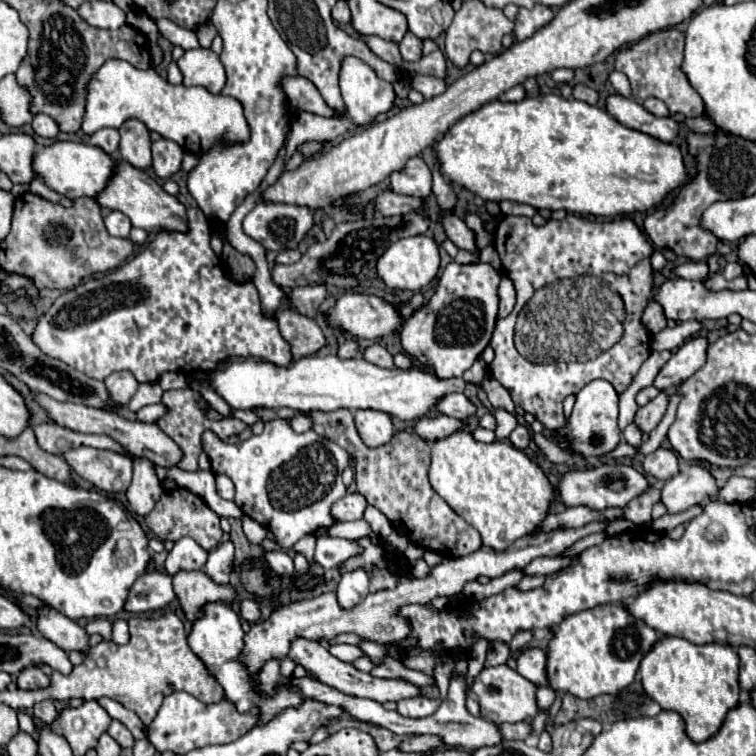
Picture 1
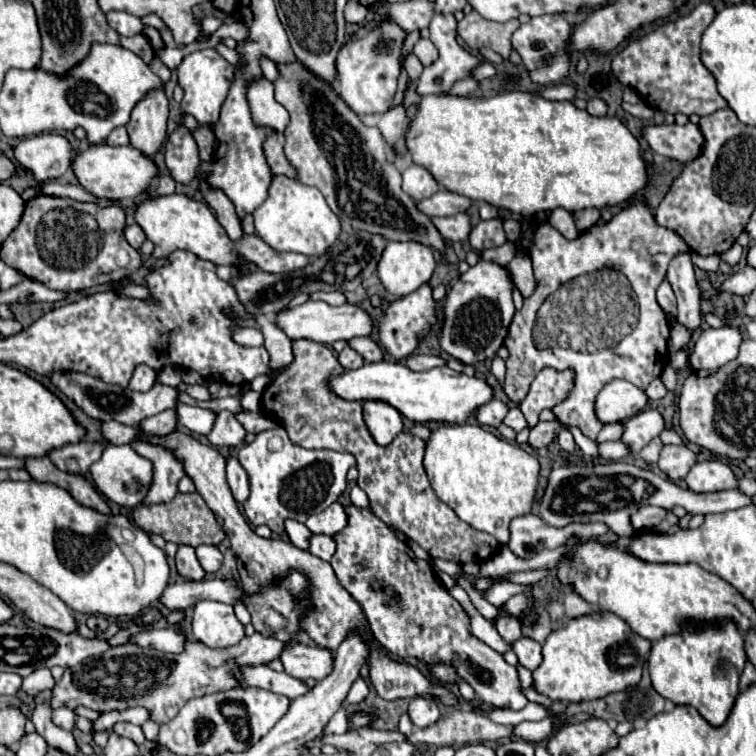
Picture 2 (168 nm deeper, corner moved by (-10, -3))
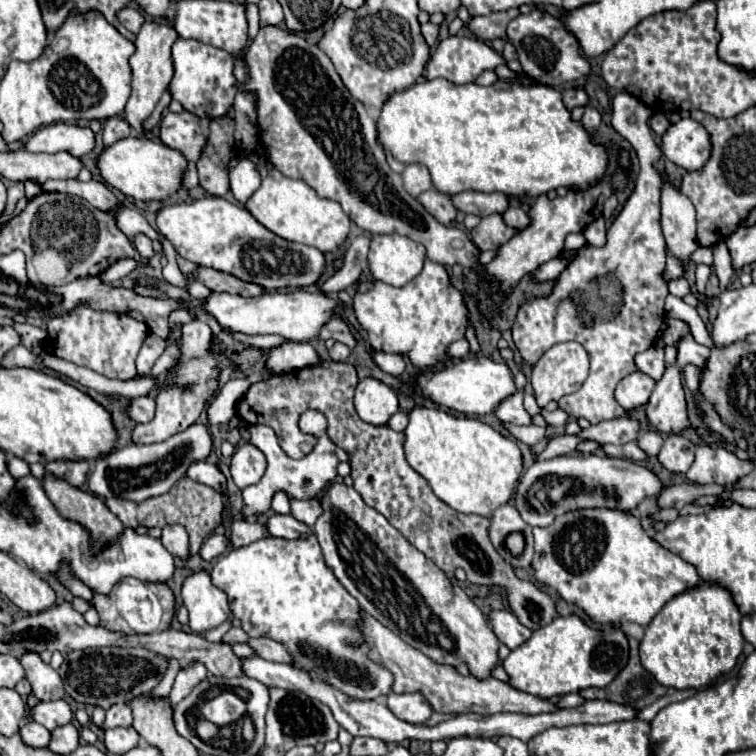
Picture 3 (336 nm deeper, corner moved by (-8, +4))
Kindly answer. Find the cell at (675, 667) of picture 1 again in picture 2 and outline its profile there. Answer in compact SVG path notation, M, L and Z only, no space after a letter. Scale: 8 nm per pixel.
M726 621L724 625L718 623L694 623L692 627L682 627L680 633L674 635L664 635L662 639L652 643L650 655L648 655L648 671L654 689L674 701L676 705L692 705L698 709L698 713L714 727L722 725L728 717L728 713L734 707L736 695L738 695L738 679L742 675L746 663L746 653L744 653L744 637L738 631L734 621Z

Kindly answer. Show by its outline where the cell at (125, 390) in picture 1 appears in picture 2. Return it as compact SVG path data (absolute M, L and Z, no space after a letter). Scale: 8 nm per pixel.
M138 365L132 379L130 379L128 389L132 389L132 391L148 391L148 389L152 389L154 381L156 381L156 371L152 367L148 367L148 365Z

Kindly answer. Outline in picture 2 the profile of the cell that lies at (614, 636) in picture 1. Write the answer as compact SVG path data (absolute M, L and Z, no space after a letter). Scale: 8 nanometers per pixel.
M614 613L584 615L548 635L542 645L542 663L532 671L532 685L552 701L592 701L634 687L640 681L650 641L634 633Z

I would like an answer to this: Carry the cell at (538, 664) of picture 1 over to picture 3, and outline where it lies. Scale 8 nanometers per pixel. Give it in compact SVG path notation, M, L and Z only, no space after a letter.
M494 610L490 612L490 624L496 634L496 638L506 644L510 650L522 646L532 636L532 630L520 624L520 620L510 610Z

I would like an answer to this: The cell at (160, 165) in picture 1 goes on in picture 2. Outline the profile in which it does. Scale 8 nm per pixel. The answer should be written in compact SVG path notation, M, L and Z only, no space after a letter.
M184 125L176 127L166 139L164 151L166 151L166 167L170 169L172 179L176 183L188 185L196 177L196 171L200 165L198 145L190 129Z

